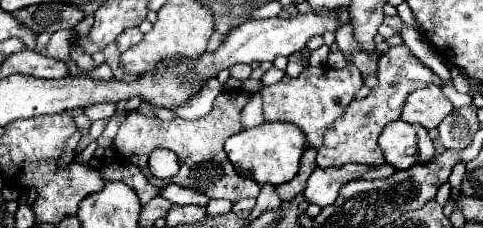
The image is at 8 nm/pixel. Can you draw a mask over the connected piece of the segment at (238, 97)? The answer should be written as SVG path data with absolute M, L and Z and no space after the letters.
M224 90L214 100L212 112L196 120L176 118L170 122L164 122L160 118L144 118L138 112L130 112L114 138L114 148L128 162L136 162L144 170L144 176L150 174L148 156L152 150L156 148L172 150L178 156L180 172L168 180L158 180L152 176L152 180L160 188L168 184L178 184L182 188L192 188L200 194L206 194L208 198L226 198L230 202L238 202L242 198L256 198L260 192L260 184L238 176L232 162L228 162L228 156L224 152L224 142L242 130L240 112L246 106L248 98L250 94L244 90Z

